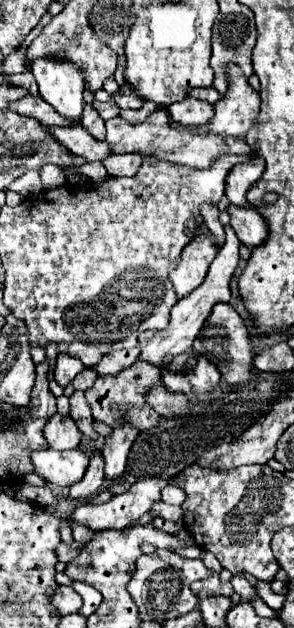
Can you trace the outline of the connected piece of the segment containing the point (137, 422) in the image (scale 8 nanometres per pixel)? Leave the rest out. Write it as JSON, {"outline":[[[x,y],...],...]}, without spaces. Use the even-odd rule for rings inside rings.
{"outline":[[[137,362],[131,368],[119,372],[119,376],[99,376],[95,384],[89,390],[85,390],[85,400],[91,406],[93,418],[97,422],[105,422],[109,426],[129,422],[135,428],[139,428],[139,432],[145,432],[159,422],[159,414],[145,402],[147,388],[151,388],[157,382],[161,382],[161,370],[151,364]]]}

